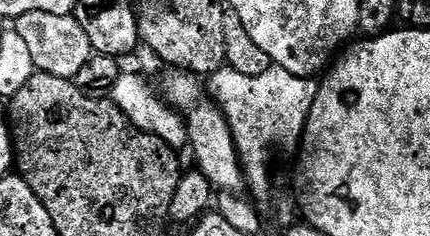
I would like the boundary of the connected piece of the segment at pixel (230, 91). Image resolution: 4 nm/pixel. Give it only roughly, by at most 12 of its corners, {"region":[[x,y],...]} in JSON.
{"region":[[230,67],[206,90],[226,118],[244,182],[270,198],[270,150],[297,147],[314,78]]}

